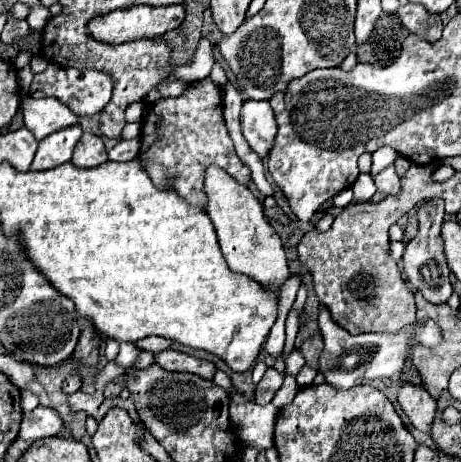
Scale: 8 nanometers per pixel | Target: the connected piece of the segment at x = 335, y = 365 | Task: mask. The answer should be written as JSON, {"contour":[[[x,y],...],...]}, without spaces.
{"contour":[[[325,306],[319,310],[319,328],[325,340],[325,350],[319,360],[319,370],[323,372],[327,384],[335,388],[351,388],[361,384],[363,380],[389,380],[393,376],[399,376],[407,358],[411,356],[415,346],[435,348],[441,344],[441,328],[433,320],[417,320],[413,326],[399,330],[397,334],[381,332],[381,334],[349,334],[341,326],[337,326],[327,312]]]}

